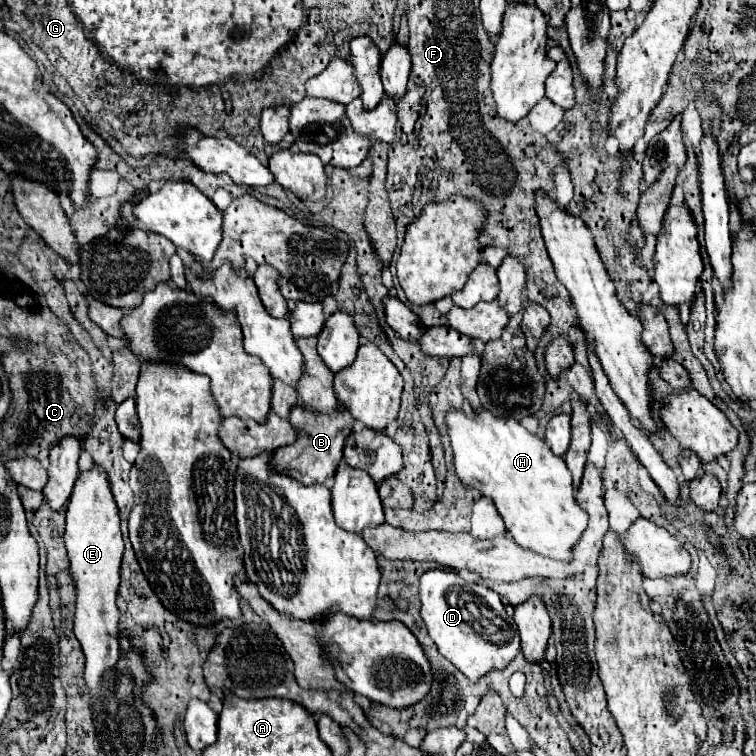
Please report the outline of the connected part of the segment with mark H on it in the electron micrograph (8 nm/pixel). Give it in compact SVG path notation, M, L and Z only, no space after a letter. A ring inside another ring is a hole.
M482 410L470 420L464 412L450 412L446 416L448 436L454 450L454 466L456 474L464 484L478 488L484 496L490 496L506 522L512 538L532 552L538 552L548 558L556 558L562 562L570 562L574 558L572 550L588 526L588 514L580 508L572 488L572 476L566 468L564 460L546 446L546 442L526 428L522 428L514 418L496 418L488 410Z

